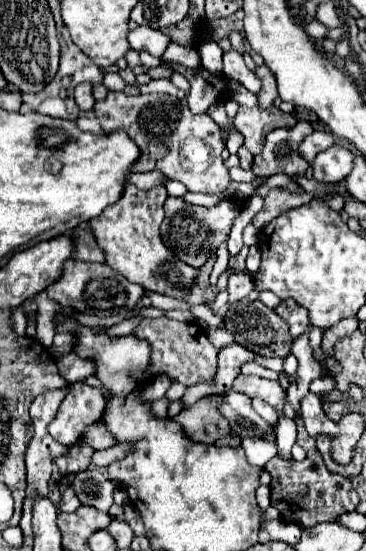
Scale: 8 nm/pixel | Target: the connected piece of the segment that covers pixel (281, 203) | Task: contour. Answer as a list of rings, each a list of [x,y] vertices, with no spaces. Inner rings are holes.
[[[271,190],[263,198],[263,210],[251,220],[251,224],[255,228],[263,228],[275,216],[279,216],[283,210],[289,210],[289,208],[295,208],[295,206],[303,206],[303,204],[307,204],[311,200],[313,200],[313,194],[307,194],[303,190],[299,194],[291,194],[287,190]]]

